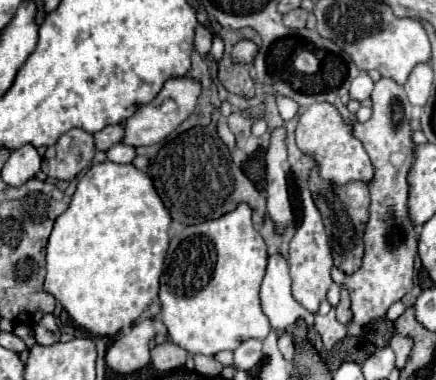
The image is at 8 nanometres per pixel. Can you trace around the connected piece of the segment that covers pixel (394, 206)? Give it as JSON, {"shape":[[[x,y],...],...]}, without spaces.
{"shape":[[[380,78],[372,92],[372,118],[364,124],[354,124],[356,138],[362,140],[372,164],[376,166],[374,182],[368,184],[372,204],[370,204],[370,220],[364,234],[364,258],[362,266],[344,278],[334,278],[336,284],[346,286],[352,302],[352,324],[350,332],[356,334],[364,324],[372,320],[384,318],[386,310],[400,300],[412,288],[414,278],[414,256],[418,248],[416,228],[408,220],[408,184],[406,172],[412,166],[412,104],[408,104],[408,96],[404,86],[394,80]]]}

